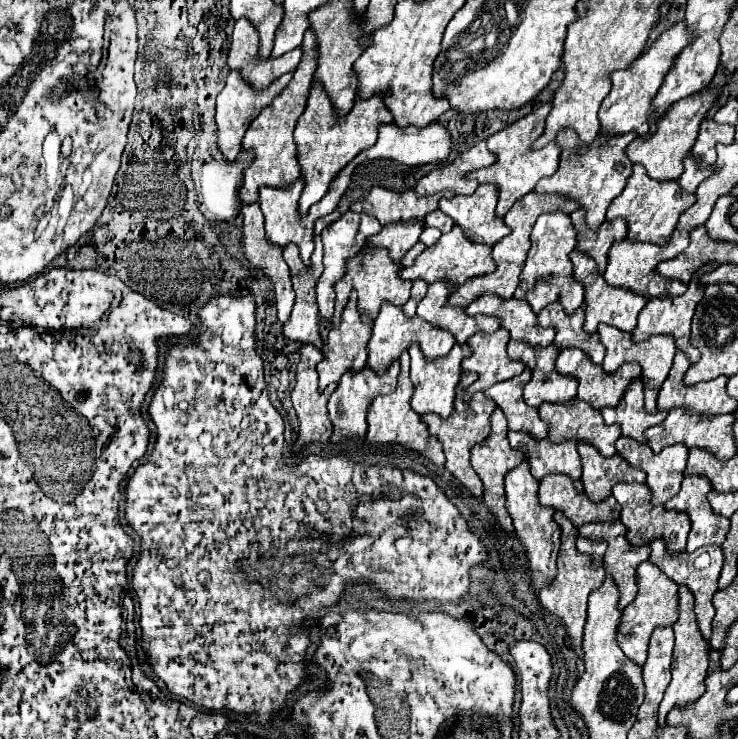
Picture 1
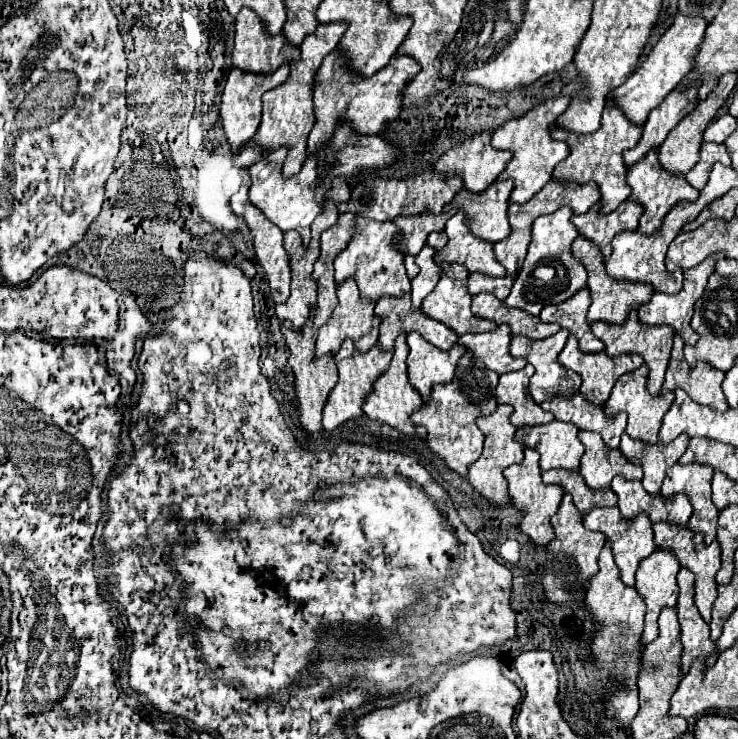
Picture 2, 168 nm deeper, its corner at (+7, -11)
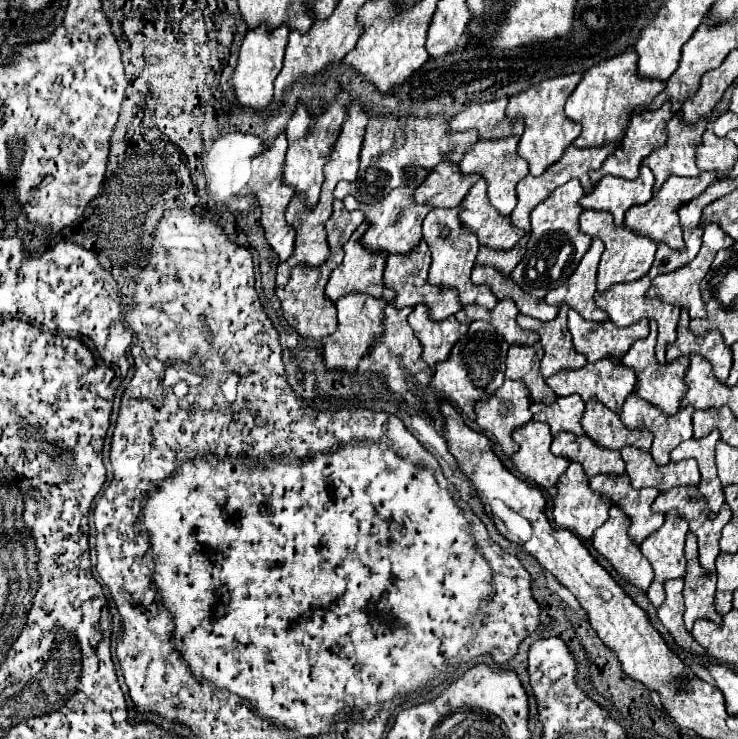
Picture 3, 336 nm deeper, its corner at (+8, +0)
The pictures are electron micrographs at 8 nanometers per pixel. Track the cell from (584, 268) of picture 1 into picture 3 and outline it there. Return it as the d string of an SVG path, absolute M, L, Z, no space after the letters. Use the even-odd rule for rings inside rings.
M584 210L580 214L580 230L592 238L600 238L606 244L606 250L598 266L598 290L608 290L612 284L618 284L618 282L640 280L650 270L654 254L656 254L654 240L630 230L626 224L616 226L610 212Z

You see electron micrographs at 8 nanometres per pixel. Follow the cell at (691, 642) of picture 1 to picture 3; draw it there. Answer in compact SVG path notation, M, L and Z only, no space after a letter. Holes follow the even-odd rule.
M688 532L686 536L686 576L684 576L684 622L686 628L692 630L694 620L708 618L708 620L722 620L714 608L714 594L716 594L716 572L706 572L698 562L698 544L696 536Z

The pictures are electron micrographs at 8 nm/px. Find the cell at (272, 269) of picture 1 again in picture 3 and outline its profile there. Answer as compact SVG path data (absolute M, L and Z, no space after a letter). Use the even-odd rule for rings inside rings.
M280 132L278 138L274 140L274 144L262 152L260 156L256 156L250 164L250 180L248 184L244 186L242 194L254 194L260 202L260 208L262 208L262 228L266 232L266 240L270 242L270 246L276 250L276 254L280 256L280 260L286 260L290 254L292 254L292 248L294 248L294 236L296 236L296 230L294 226L290 226L284 218L286 214L286 208L294 196L294 186L288 186L284 184L284 156L286 156L286 150L288 150L288 142L286 142L286 132Z

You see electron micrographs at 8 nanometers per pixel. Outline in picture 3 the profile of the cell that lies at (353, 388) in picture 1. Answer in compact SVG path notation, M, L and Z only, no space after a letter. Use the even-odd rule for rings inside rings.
M350 292L342 296L336 302L338 308L338 328L334 334L328 334L322 338L322 348L324 348L324 362L326 368L342 368L346 372L354 372L358 360L364 356L364 352L370 348L372 340L376 334L380 334L382 328L382 312L384 312L386 302L362 292Z

